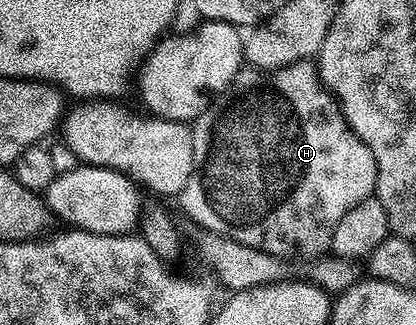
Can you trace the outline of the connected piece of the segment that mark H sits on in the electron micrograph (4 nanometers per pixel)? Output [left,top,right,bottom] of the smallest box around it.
[180,62,378,261]

